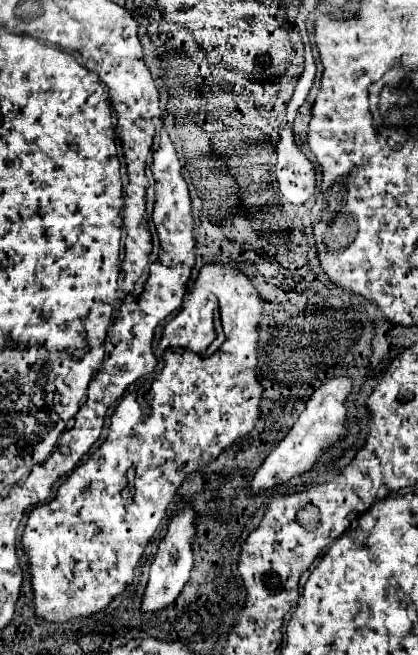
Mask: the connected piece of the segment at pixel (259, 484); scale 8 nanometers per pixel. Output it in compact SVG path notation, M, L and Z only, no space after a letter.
M334 378L328 380L324 386L320 386L310 400L306 402L306 410L300 414L298 422L292 426L288 436L272 450L272 454L264 460L264 464L258 468L258 472L252 478L252 492L260 492L266 488L272 488L276 484L282 484L290 480L296 474L302 474L312 468L312 464L318 460L318 456L332 446L338 438L346 434L344 422L346 422L346 394L350 392L352 382L346 378Z

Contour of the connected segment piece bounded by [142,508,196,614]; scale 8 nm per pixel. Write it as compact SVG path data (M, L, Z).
M184 508L172 518L168 534L160 542L156 558L150 566L150 580L148 580L144 598L142 598L142 614L158 612L158 610L170 606L176 600L176 596L182 592L184 584L188 582L190 570L192 570L192 548L190 548L190 544L192 544L192 538L196 534L194 528L196 528L196 516L194 516L192 508Z

